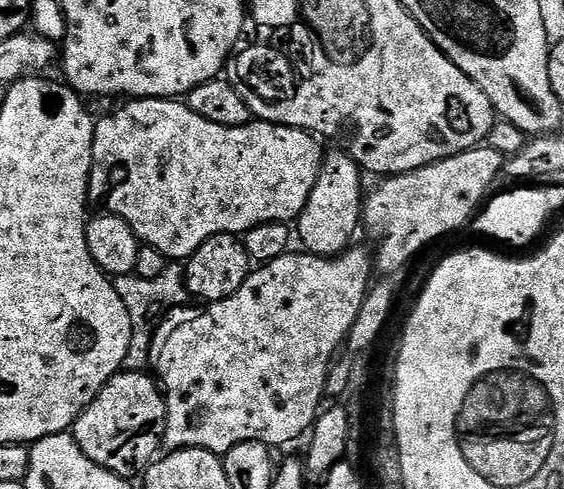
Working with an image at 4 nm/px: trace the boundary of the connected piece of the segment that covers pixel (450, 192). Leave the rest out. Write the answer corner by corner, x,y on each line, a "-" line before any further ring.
480,145
416,171
384,178
380,182
383,184
372,195
370,192
366,196
361,220
366,230
368,227
373,234
379,235
378,270
380,267
383,271
399,271
434,239
466,223
468,226
504,167
505,156
497,153
497,149

